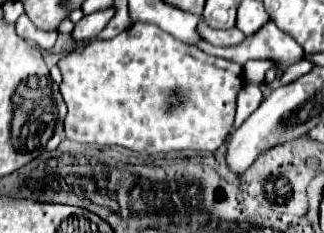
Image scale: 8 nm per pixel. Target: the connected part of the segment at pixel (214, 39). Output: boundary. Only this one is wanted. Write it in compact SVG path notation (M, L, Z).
M203 17L199 21L199 37L209 41L211 45L219 45L219 47L235 45L235 43L241 43L245 39L245 35L237 27L233 27L233 29L211 29L211 27L207 27Z

